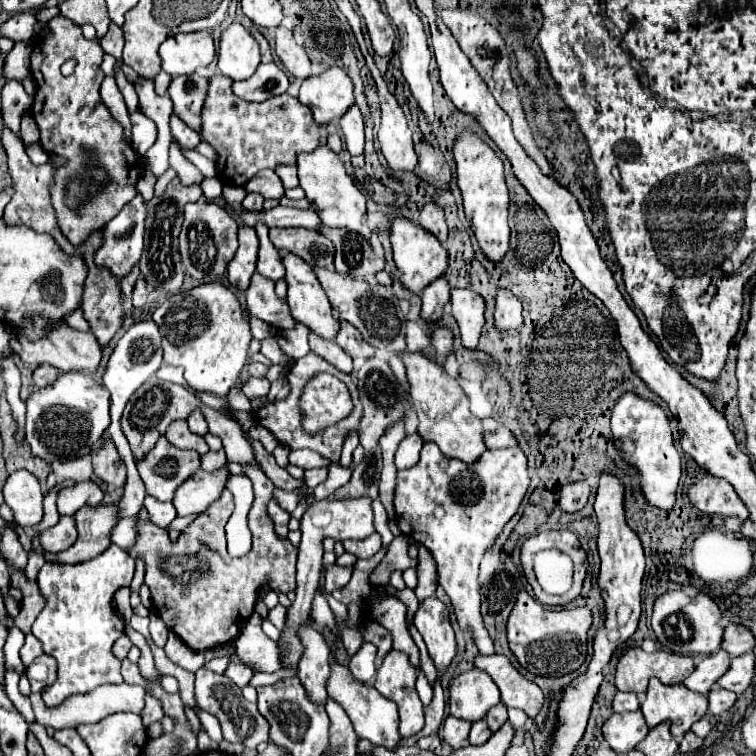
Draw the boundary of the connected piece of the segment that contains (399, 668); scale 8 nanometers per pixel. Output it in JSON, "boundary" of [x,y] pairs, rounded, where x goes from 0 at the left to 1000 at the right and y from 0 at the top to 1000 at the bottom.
{"boundary":[[[519,860],[497,892],[495,910],[513,926],[521,926],[529,939],[529,971],[542,976],[561,960],[561,934],[548,910],[550,886],[537,865]]]}

